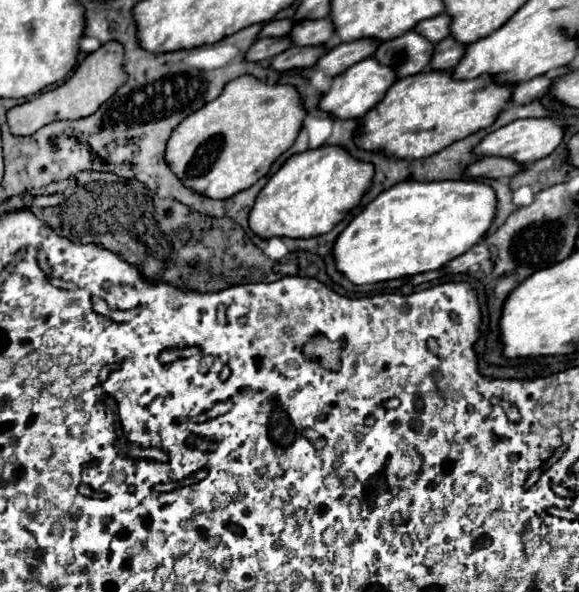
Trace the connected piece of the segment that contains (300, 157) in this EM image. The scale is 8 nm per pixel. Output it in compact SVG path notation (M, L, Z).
M320 146L298 152L268 180L250 212L250 228L260 238L312 238L330 232L354 210L374 178L374 166L360 162L342 146Z

